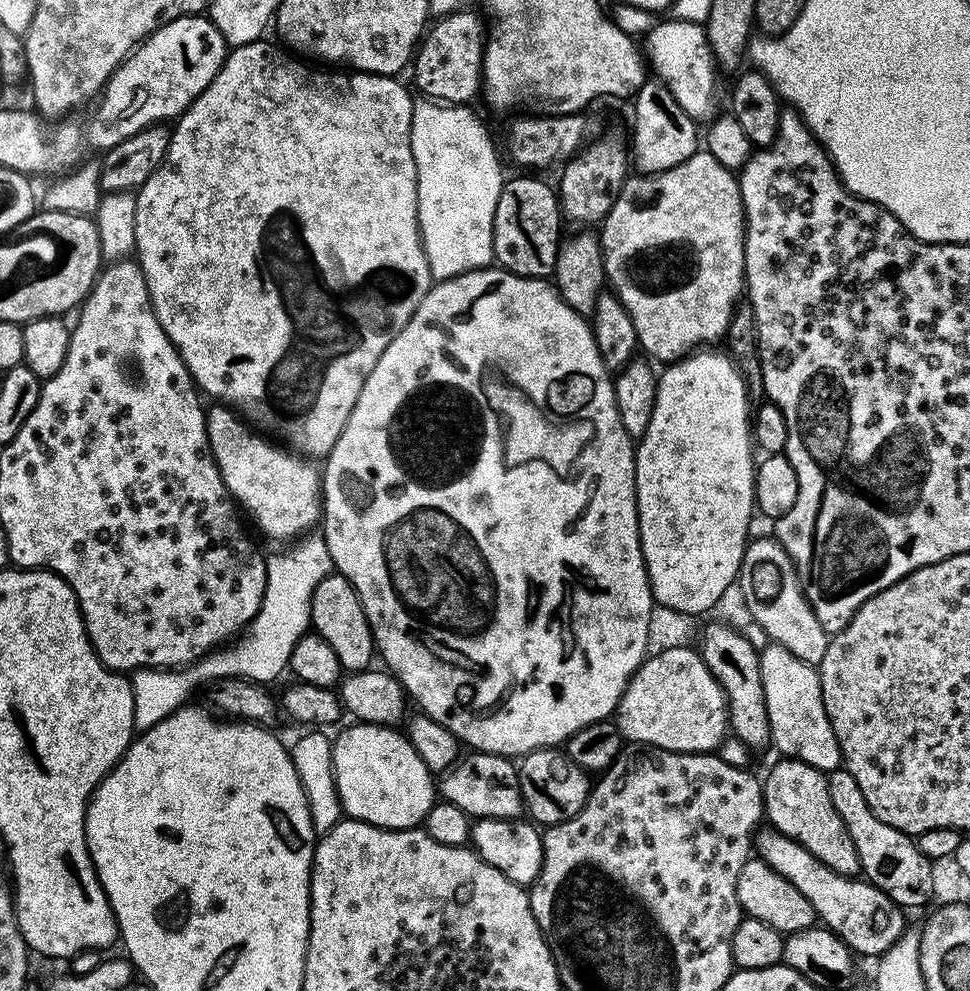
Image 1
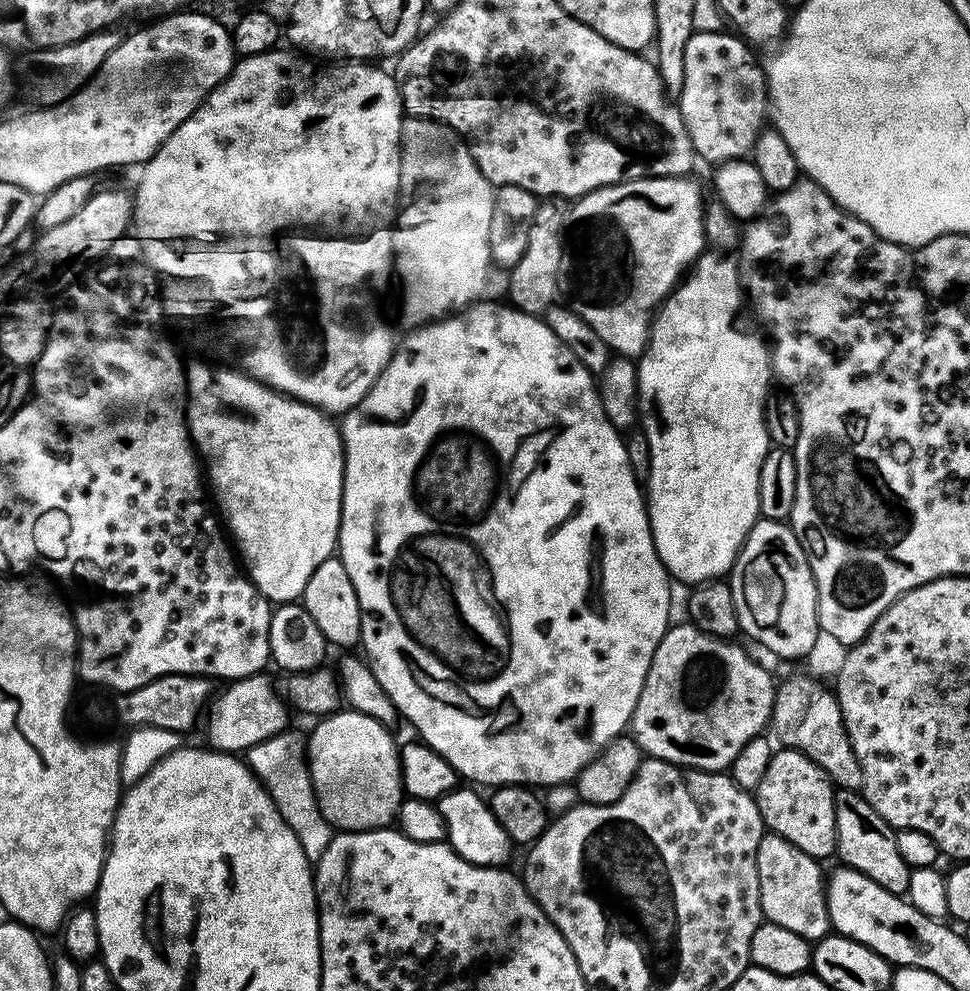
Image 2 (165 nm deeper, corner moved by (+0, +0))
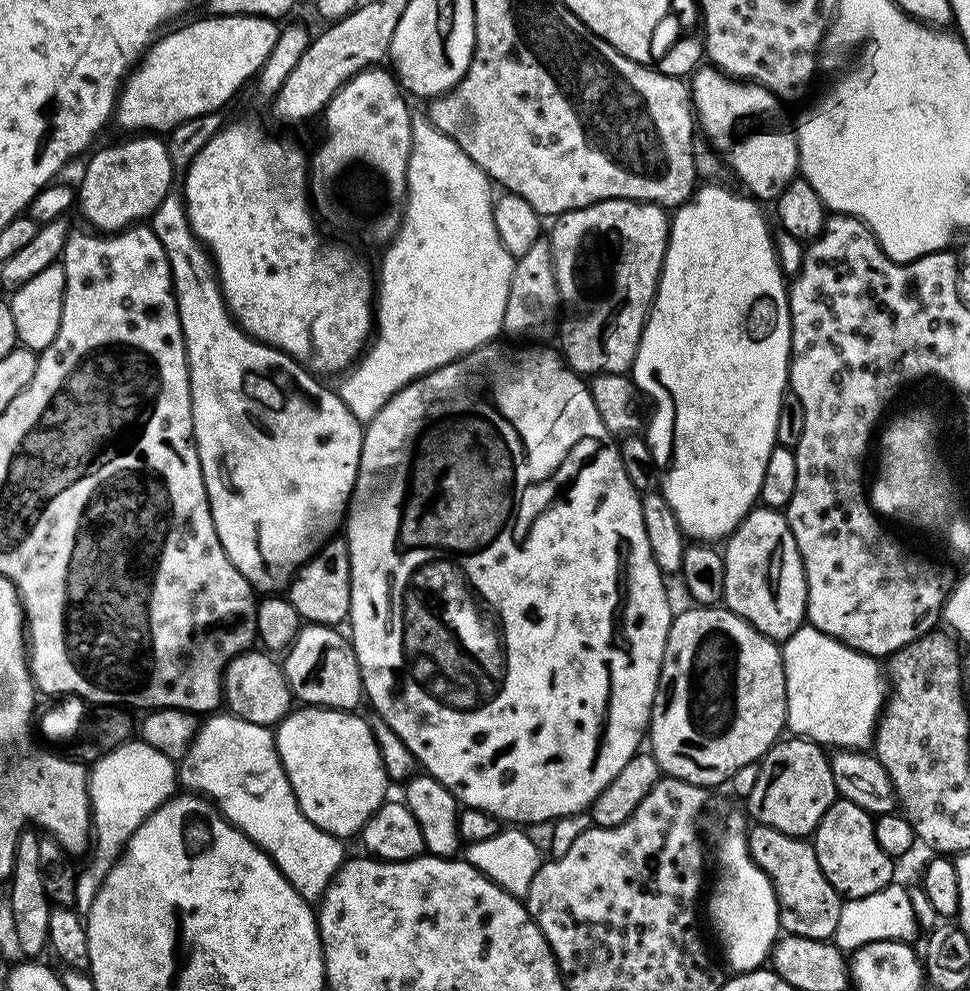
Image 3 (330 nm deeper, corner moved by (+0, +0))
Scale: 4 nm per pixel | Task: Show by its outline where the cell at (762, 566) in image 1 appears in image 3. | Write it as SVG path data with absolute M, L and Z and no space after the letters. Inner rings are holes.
M753 507L743 522L736 527L736 531L727 537L724 546L723 603L732 612L739 614L747 624L753 624L763 636L768 636L777 642L789 640L805 623L808 587L804 577L804 563L800 561L800 551L794 542L794 534L788 525L787 515L774 508Z

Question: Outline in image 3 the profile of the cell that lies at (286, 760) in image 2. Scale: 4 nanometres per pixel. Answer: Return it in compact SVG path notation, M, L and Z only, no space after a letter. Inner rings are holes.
M212 714L199 725L192 745L178 768L178 780L189 793L199 794L213 801L224 819L246 834L282 870L282 874L309 902L319 901L336 871L346 859L341 837L331 836L326 830L314 826L298 806L298 798L290 786L290 778L280 761L276 749L276 737L271 727L254 722L246 722L231 714Z

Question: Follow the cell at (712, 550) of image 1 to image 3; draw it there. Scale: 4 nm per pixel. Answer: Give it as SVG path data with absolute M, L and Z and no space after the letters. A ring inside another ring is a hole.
M708 182L703 185L705 188L697 187L686 203L675 209L671 217L668 249L664 255L664 265L656 287L656 298L648 310L648 320L644 324L640 345L630 369L632 381L636 383L637 389L652 399L652 421L649 424L647 421L646 439L658 469L659 491L663 493L674 518L678 518L678 526L685 537L696 542L717 542L716 540L720 539L723 541L731 536L759 501L762 474L766 474L766 462L770 462L770 454L778 447L776 443L778 406L789 387L788 362L792 355L792 319L788 309L789 285L786 283L784 273L780 271L774 236L772 232L768 233L768 224L760 213L761 205L747 195L739 196L728 188L719 188L718 184Z

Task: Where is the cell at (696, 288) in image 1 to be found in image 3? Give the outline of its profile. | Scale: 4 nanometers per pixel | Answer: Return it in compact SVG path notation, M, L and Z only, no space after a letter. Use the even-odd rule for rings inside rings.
M603 200L597 204L591 204L585 208L579 208L573 212L563 212L561 216L555 217L550 235L552 245L552 265L556 271L556 285L560 291L560 303L563 311L568 311L568 341L565 342L563 359L573 372L584 378L591 378L600 372L623 372L631 369L636 351L640 345L640 335L644 332L644 324L648 320L648 310L656 298L656 287L660 281L660 271L664 265L664 255L668 249L668 229L670 227L670 216L659 204L646 204L642 200Z

